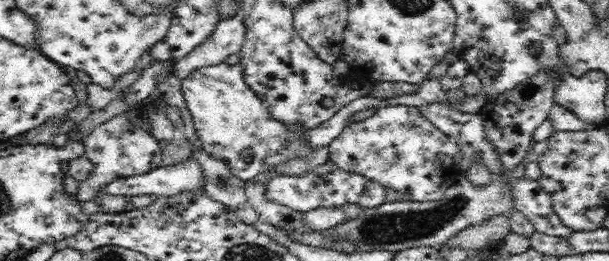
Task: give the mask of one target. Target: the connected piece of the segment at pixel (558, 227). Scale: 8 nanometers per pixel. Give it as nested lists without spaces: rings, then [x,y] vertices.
[[[526,178],[512,182],[512,187],[515,210],[527,217],[537,231],[563,239],[573,235],[573,229],[563,224],[555,211],[551,194],[543,190],[539,182]]]

